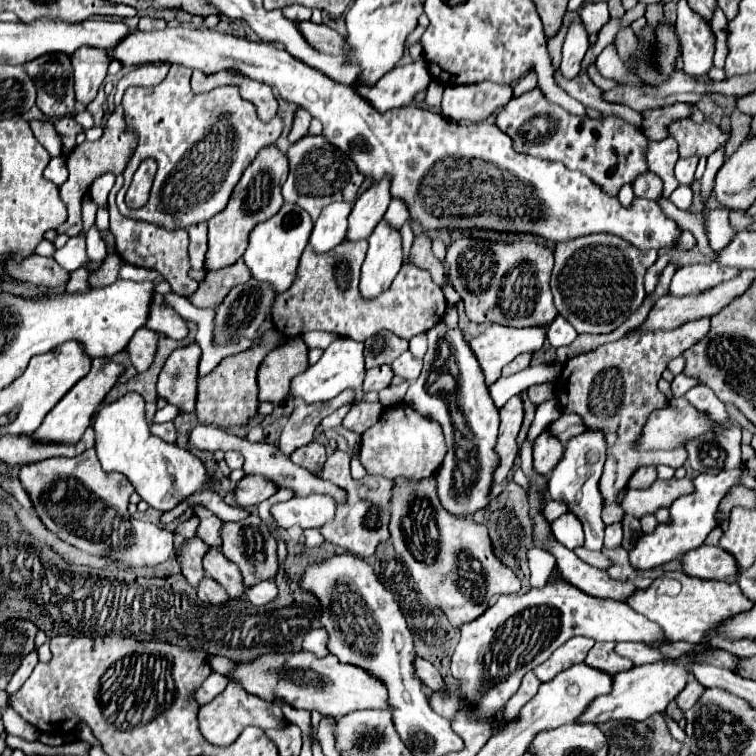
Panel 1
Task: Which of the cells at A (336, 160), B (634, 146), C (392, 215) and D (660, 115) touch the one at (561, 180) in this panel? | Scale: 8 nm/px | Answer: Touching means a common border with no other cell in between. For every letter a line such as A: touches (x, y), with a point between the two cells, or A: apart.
A: touches (344, 153)
B: touches (554, 160)
C: touches (402, 203)
D: apart

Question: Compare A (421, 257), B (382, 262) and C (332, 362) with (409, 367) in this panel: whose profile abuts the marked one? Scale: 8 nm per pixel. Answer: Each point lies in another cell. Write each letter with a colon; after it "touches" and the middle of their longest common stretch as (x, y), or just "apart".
A: apart
B: apart
C: apart

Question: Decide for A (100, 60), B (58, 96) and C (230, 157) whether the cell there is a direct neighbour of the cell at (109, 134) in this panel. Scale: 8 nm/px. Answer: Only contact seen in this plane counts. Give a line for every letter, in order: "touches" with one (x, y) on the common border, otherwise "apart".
A: apart
B: apart
C: touches (132, 133)

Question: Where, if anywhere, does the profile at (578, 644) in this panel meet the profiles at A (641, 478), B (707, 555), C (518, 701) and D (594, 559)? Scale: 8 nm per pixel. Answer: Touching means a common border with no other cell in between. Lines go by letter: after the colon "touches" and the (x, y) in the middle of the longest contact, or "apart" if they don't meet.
A: apart
B: apart
C: touches (536, 676)
D: apart

